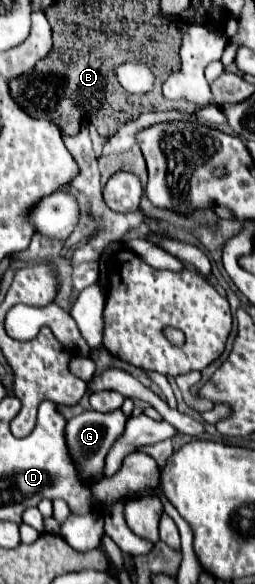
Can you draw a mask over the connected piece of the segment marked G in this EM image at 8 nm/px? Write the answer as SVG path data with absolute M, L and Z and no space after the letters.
M87 410L75 418L71 418L67 422L67 442L69 442L69 450L73 454L73 460L79 464L81 468L81 476L85 480L89 478L97 478L103 472L105 466L105 458L111 450L111 446L123 436L125 432L125 424L127 424L127 416L123 414L123 410L113 410L113 412L95 412L95 410Z

